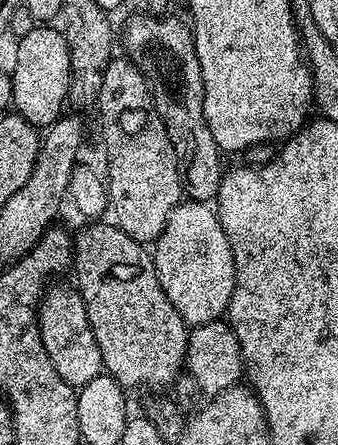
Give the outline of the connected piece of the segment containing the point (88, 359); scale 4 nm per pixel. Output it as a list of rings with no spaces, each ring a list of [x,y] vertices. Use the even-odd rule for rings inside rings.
[[[48,288],[39,302],[37,316],[41,343],[45,343],[45,351],[53,367],[57,375],[65,379],[65,383],[81,387],[89,383],[89,379],[100,376],[104,372],[101,347],[97,347],[97,339],[93,339],[93,327],[85,311],[83,297],[78,291],[74,288]]]

